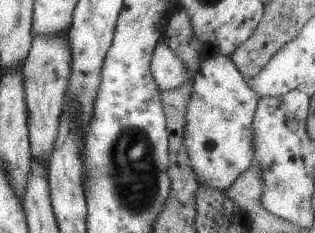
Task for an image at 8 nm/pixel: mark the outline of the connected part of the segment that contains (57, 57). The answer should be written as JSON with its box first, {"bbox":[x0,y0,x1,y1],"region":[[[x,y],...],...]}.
{"bbox":[20,36,70,167],"region":[[[32,36],[31,47],[20,69],[27,110],[30,156],[48,167],[53,142],[57,137],[58,119],[70,74],[70,49],[63,36]]]}

